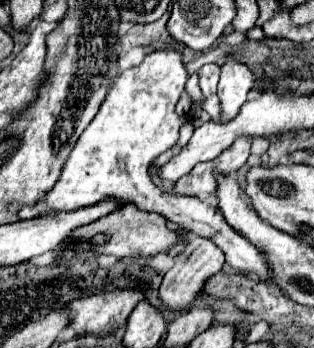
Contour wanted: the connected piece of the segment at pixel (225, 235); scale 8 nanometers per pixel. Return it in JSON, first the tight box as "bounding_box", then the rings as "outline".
{"bounding_box":[19,50,271,278],"outline":[[[175,50],[151,52],[145,56],[141,66],[125,70],[111,86],[93,122],[79,136],[73,152],[69,154],[61,170],[57,184],[47,192],[43,200],[39,200],[33,206],[35,212],[21,212],[19,218],[25,220],[31,216],[73,212],[73,210],[87,208],[91,204],[97,204],[99,200],[109,200],[109,198],[123,200],[125,204],[131,202],[141,210],[149,210],[149,212],[157,212],[165,216],[169,224],[177,224],[177,228],[189,234],[215,240],[215,244],[223,248],[225,262],[231,268],[243,270],[247,274],[255,272],[267,278],[271,268],[265,256],[251,242],[239,236],[225,222],[225,218],[213,204],[199,198],[191,198],[191,196],[165,194],[149,178],[151,162],[159,154],[175,146],[179,138],[179,128],[187,122],[187,118],[195,127],[210,120],[210,116],[204,110],[198,112],[192,110],[185,115],[186,118],[175,112],[175,104],[185,88],[187,78],[189,74],[181,60],[181,52],[175,52]]]}

